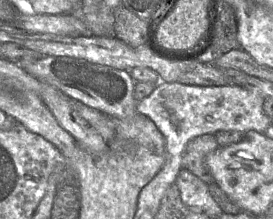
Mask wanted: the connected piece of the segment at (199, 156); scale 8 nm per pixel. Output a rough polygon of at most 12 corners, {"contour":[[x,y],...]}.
{"contour":[[215,134],[192,139],[182,168],[205,183],[215,183],[207,155],[219,147]]}

